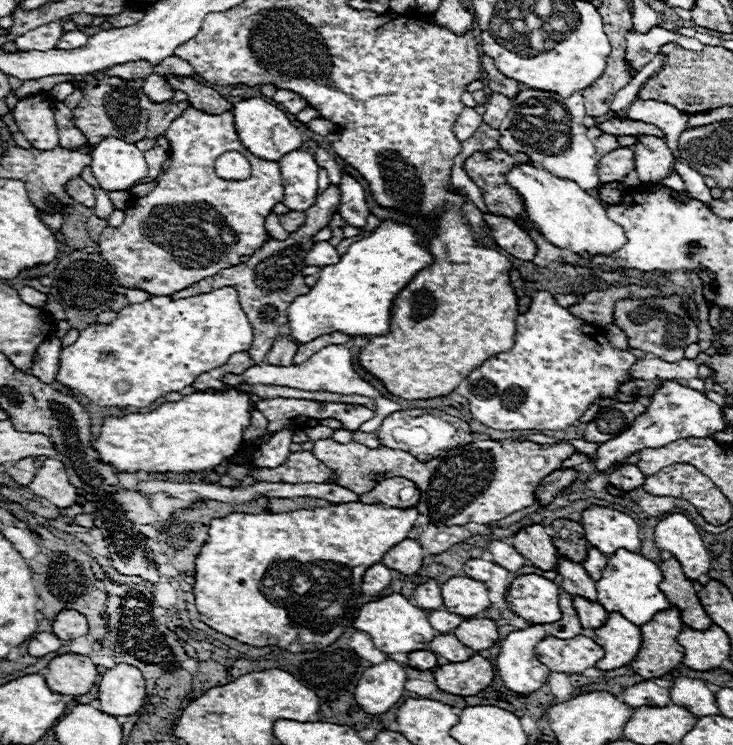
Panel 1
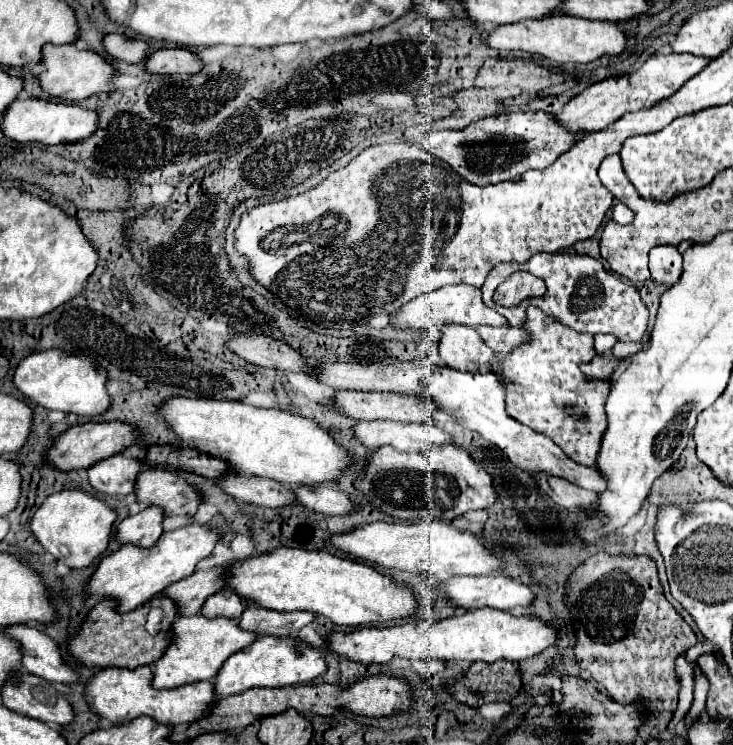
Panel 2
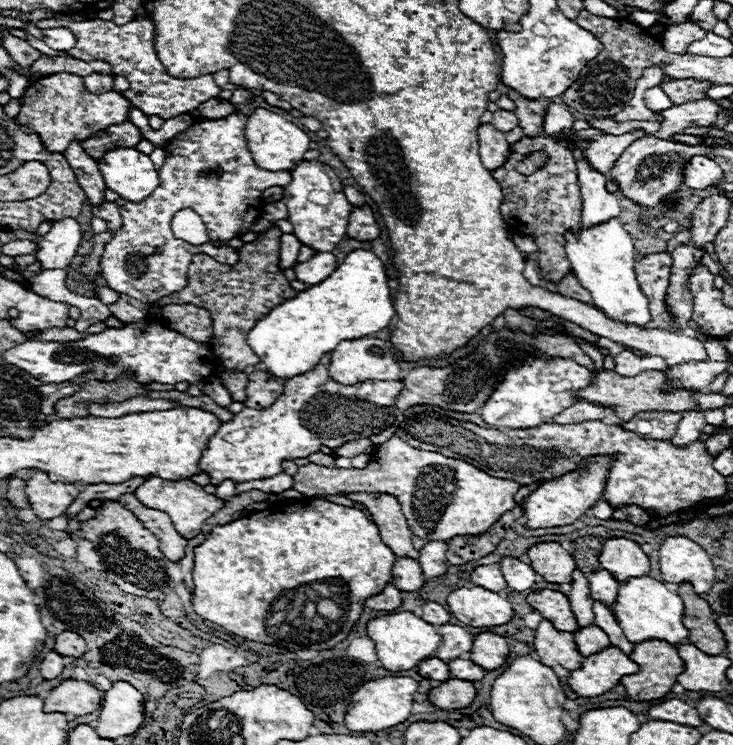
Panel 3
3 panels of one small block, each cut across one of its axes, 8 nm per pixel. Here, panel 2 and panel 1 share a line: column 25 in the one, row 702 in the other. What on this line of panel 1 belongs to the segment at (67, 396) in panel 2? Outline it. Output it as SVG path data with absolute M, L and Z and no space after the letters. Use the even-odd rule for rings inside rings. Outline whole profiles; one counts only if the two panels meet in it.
M384 660L382 664L374 664L356 686L356 702L368 714L382 714L402 698L404 682L406 672L398 662Z

